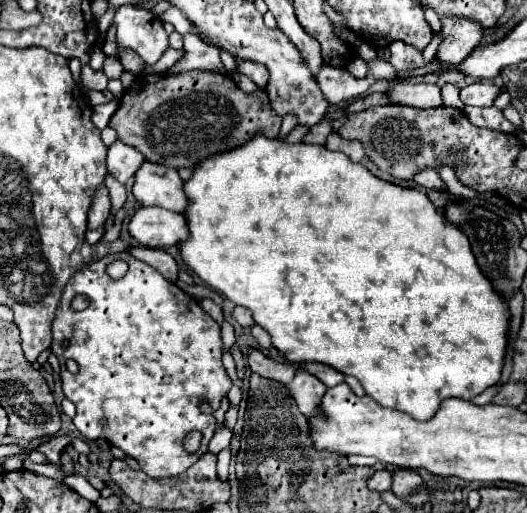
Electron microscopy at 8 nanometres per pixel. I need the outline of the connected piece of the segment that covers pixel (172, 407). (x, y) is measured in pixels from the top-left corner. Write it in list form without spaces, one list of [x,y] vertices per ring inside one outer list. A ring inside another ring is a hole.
[[[115,253],[99,261],[87,263],[77,273],[73,273],[55,311],[51,353],[61,363],[63,393],[77,407],[73,423],[85,439],[107,439],[111,445],[123,449],[129,457],[133,457],[139,463],[141,471],[145,471],[151,477],[181,475],[203,453],[207,453],[207,443],[217,429],[217,421],[213,415],[205,415],[199,405],[209,403],[211,409],[219,409],[221,401],[227,397],[231,389],[231,379],[221,361],[221,329],[201,309],[197,299],[181,291],[175,283],[167,281],[151,265],[135,259],[129,253]],[[115,259],[123,259],[129,265],[127,275],[117,281],[105,273],[105,267]],[[79,293],[87,295],[89,307],[77,313],[69,307],[69,303]],[[63,339],[69,339],[67,349],[61,347]],[[67,359],[77,361],[79,373],[73,375],[65,369]],[[103,417],[109,421],[107,427],[101,427],[99,423]],[[193,429],[201,431],[203,439],[199,451],[187,453],[183,449],[183,437]]]

